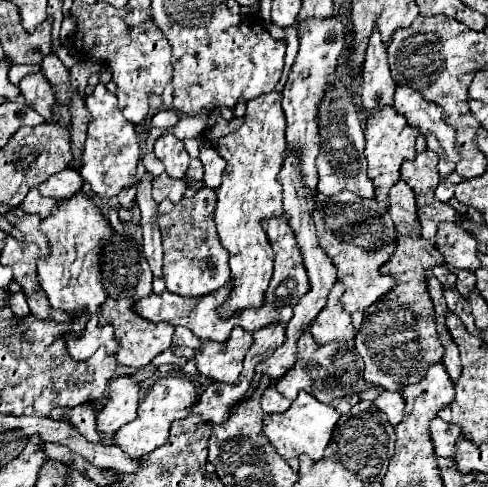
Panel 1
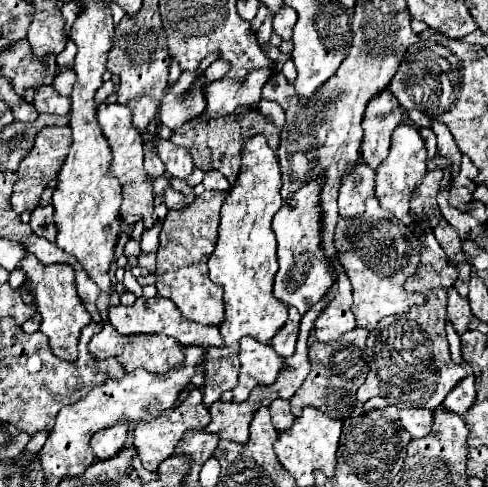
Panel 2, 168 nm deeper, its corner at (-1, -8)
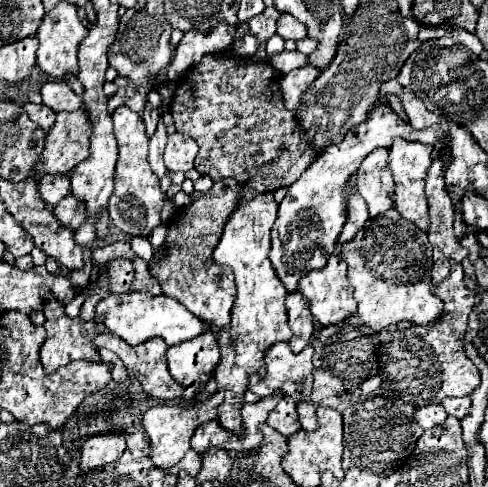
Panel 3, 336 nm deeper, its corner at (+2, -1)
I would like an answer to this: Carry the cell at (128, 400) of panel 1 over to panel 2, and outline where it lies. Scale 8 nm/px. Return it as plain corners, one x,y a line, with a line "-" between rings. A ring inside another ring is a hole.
117,424
117,426
105,428
103,432
97,432
91,438
91,448
93,448
95,458
97,460
113,458
123,448
123,444
127,440
127,430
129,430
127,424

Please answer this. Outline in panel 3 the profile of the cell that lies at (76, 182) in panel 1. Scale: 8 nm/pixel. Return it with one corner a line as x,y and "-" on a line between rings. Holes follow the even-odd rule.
60,175
60,177
48,179
48,181
40,181
38,193
48,207
54,207
62,197
66,197
70,193
70,179
66,175

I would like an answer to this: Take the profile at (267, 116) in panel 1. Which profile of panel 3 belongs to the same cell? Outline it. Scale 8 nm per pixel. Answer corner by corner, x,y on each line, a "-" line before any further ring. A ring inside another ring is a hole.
242,183
240,189
240,201
236,211
230,213
226,227
222,231
222,237
212,251
212,261
218,261
218,265
228,265
234,271
236,279
236,301
232,305
232,319
230,327
218,329
218,345
220,345
220,363
214,371
216,379
216,389
224,389
226,397
224,403
220,405
218,421
230,431
240,433
242,423
240,423
240,405
244,403
244,391
248,389
246,377
250,373
260,373
264,375
264,351
278,343
278,341
288,341
292,337
292,331
288,327
288,317
286,317
286,289
278,281
272,263
268,259
270,253
270,229
276,221
276,211
278,203
274,201
274,193
256,193
248,187
248,183

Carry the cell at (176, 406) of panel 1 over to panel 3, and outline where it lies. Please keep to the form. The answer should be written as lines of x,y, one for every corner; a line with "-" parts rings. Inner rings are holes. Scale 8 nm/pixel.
224,390
217,391
211,398
196,405
156,405
142,415
142,429
150,439
150,459
158,469
170,469
190,449
192,433
198,425
216,419
217,407
224,401

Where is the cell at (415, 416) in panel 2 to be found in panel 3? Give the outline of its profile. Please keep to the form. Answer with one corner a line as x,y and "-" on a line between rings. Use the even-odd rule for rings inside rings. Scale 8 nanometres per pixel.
426,405
426,407
418,407
414,413
414,421
422,427
422,429
434,429
436,425
444,423
444,419
448,417
448,413
444,411
442,405

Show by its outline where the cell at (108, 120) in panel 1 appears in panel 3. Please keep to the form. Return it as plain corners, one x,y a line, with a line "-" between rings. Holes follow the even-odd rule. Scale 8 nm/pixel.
118,107
112,111
114,135
118,139
118,163
116,163
116,189
108,201
108,215
112,223
128,233
128,235
150,235
154,227
160,225
160,209
162,209
162,191
160,181
152,173
148,163
148,137
144,133
144,121
138,113
128,107

